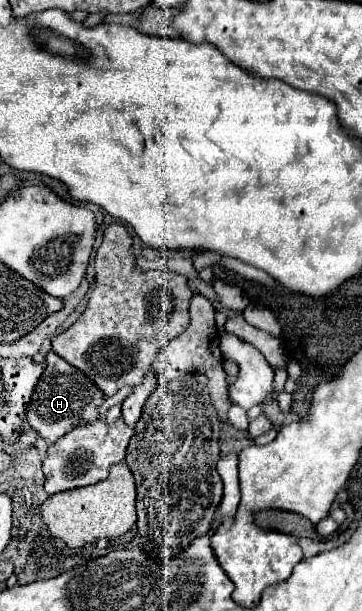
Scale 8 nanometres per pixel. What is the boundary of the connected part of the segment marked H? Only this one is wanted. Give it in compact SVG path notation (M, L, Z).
M50 351L46 355L46 363L48 363L48 367L44 369L44 373L34 389L26 419L28 419L30 427L36 429L42 439L46 439L48 443L54 443L62 435L72 431L74 427L80 427L82 423L94 423L98 419L98 407L104 403L106 397L80 369L72 367L56 353Z

